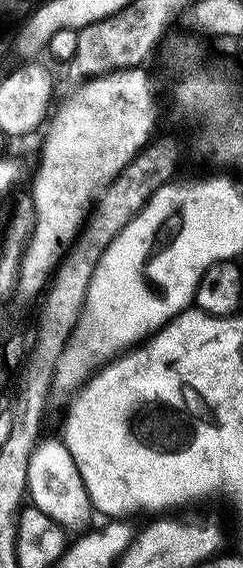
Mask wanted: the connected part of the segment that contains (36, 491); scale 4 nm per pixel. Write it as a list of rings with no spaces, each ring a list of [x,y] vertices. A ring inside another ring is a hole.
[[[41,437],[30,452],[30,462],[26,468],[28,493],[31,505],[50,516],[65,528],[80,526],[88,517],[93,517],[92,501],[84,487],[82,476],[74,464],[74,456],[65,448],[59,437]]]

